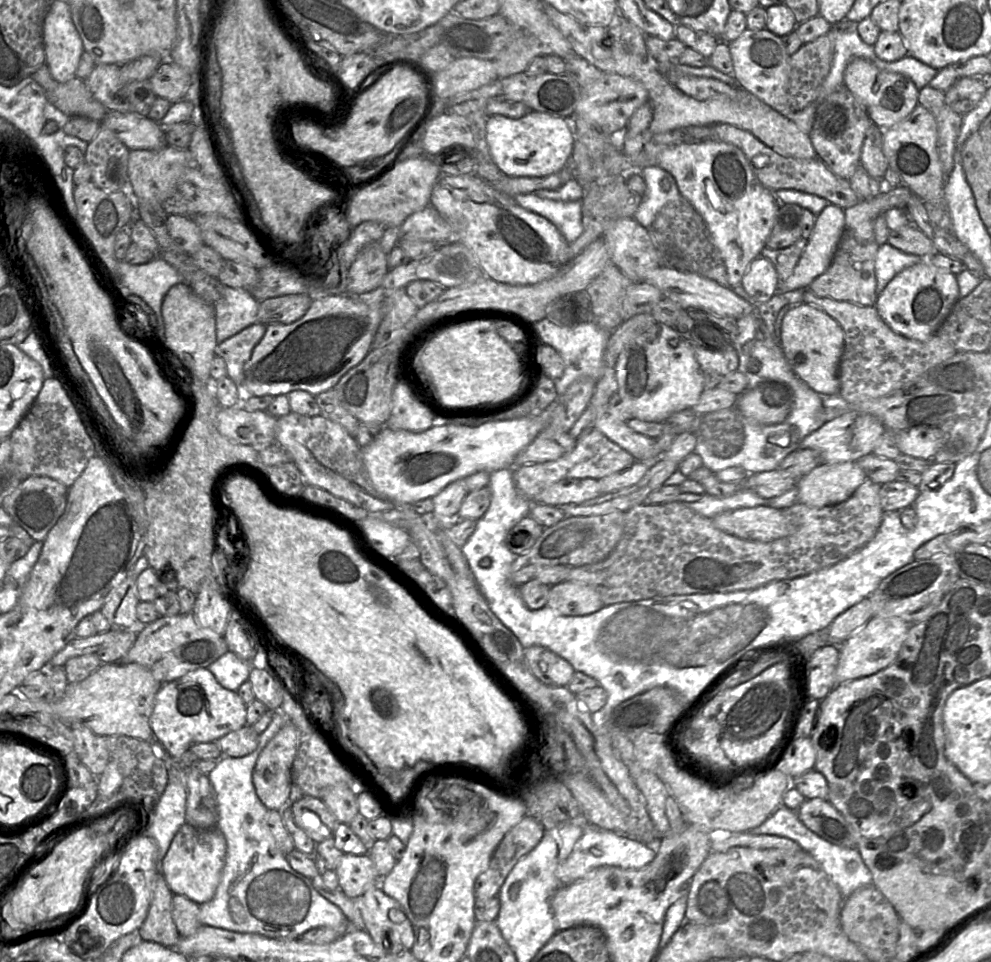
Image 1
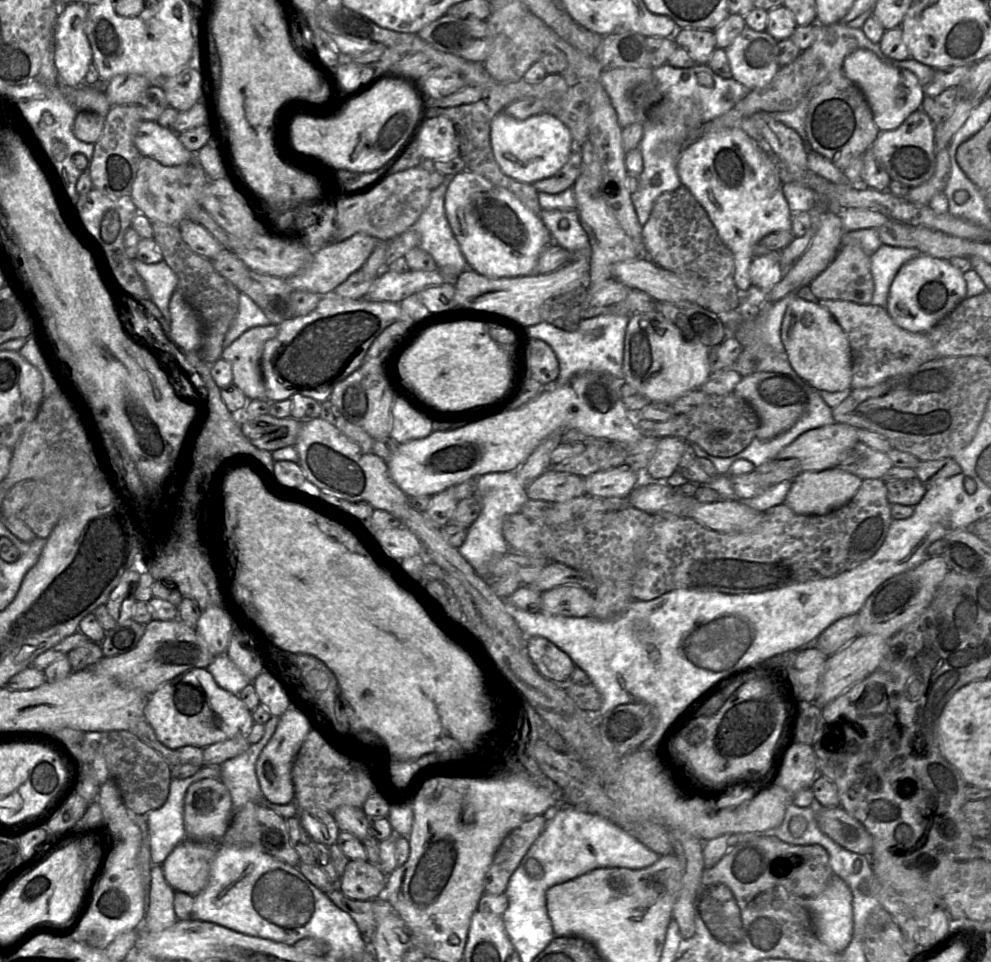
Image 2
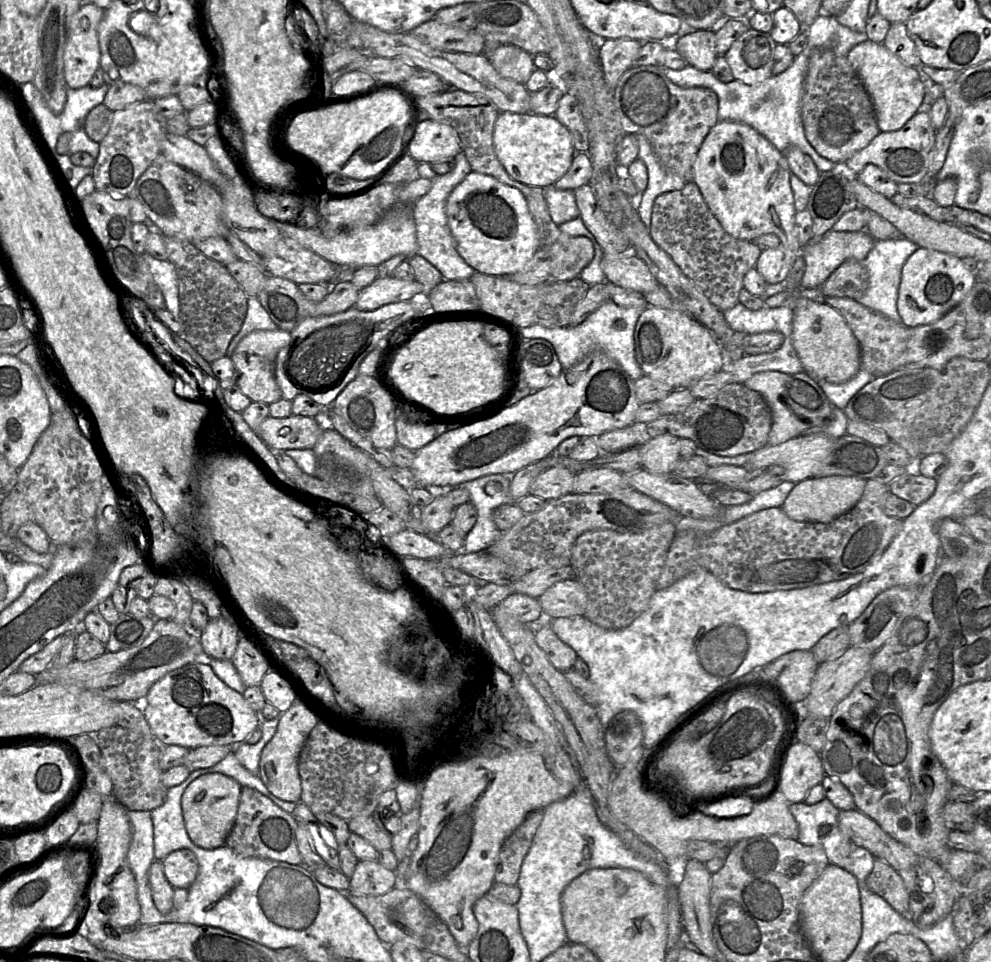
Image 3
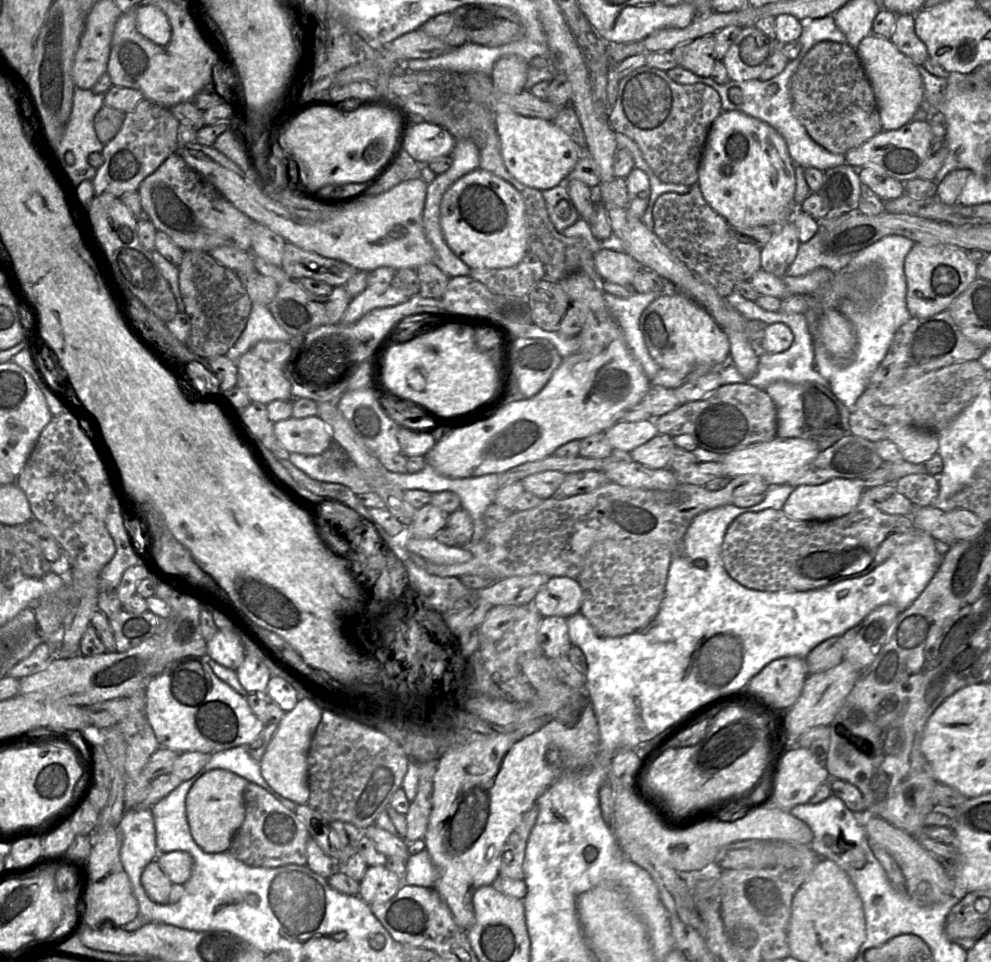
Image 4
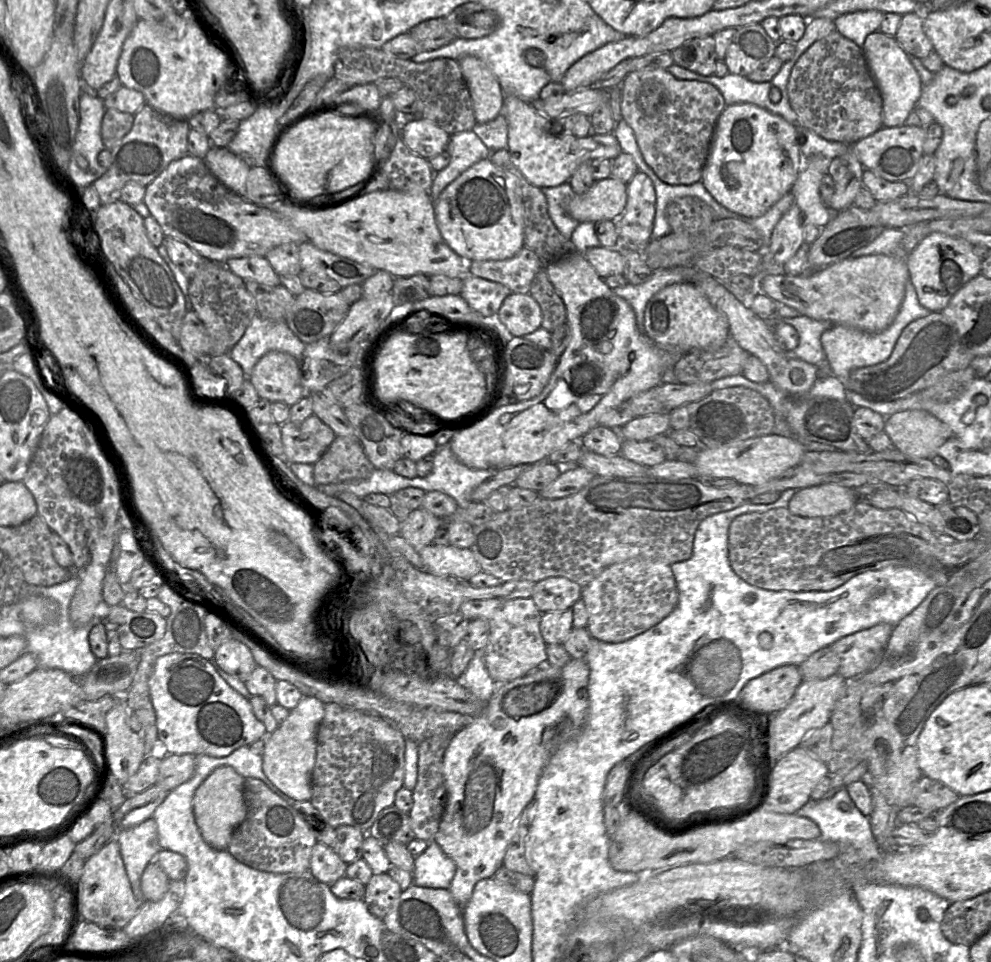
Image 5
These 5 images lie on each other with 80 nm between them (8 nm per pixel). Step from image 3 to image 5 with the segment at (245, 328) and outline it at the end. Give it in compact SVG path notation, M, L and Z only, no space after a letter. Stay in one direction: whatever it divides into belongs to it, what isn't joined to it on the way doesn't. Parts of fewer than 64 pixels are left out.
M258 313L252 318L239 341L227 353L248 376L258 360L270 351L282 351L301 360L306 344L288 327L285 321L271 321Z

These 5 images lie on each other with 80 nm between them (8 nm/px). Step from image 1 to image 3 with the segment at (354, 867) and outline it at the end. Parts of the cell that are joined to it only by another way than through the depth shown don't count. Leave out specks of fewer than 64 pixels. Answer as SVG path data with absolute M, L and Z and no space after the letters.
M359 861L350 878L349 890L353 894L379 896L396 886L397 875L378 861Z

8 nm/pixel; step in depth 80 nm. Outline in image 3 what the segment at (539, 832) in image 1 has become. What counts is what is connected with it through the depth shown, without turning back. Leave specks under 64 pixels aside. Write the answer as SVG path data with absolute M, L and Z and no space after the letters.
M544 809L534 810L504 841L496 862L494 881L516 885L525 856L544 816Z

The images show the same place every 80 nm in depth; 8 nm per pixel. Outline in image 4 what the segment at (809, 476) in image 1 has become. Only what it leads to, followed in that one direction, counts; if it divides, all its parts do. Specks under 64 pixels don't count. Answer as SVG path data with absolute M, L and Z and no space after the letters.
M834 478L818 485L799 485L782 510L792 520L832 520L853 511L863 492L861 479Z

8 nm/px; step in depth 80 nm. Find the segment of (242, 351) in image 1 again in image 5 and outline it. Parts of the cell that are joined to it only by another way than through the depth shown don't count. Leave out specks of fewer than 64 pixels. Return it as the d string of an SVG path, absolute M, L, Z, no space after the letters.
M270 351L266 353L258 360L247 378L254 386L258 396L271 403L281 401L292 406L306 395L299 361L286 352Z

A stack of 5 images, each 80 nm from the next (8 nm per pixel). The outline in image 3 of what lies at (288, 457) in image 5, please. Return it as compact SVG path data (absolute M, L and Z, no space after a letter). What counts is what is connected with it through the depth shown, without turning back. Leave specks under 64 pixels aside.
M270 415L261 423L258 435L270 449L313 449L323 429L313 417L290 415L273 418Z

